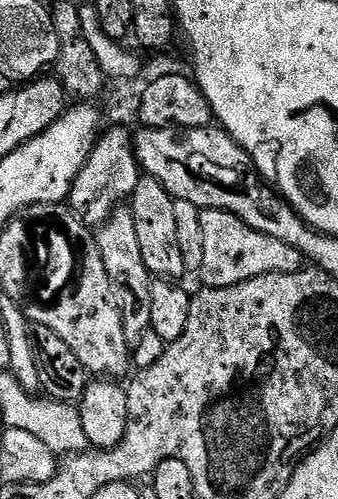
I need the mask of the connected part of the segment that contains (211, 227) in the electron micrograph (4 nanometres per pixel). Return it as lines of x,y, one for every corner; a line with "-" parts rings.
206,208
201,215
201,284
207,288
226,288
259,278
263,274
300,272
303,257
295,246
279,242
243,222
235,214

